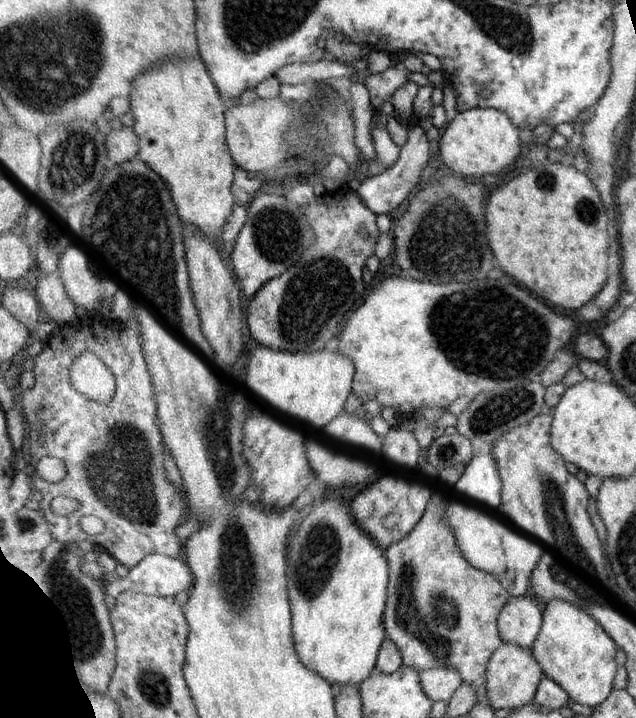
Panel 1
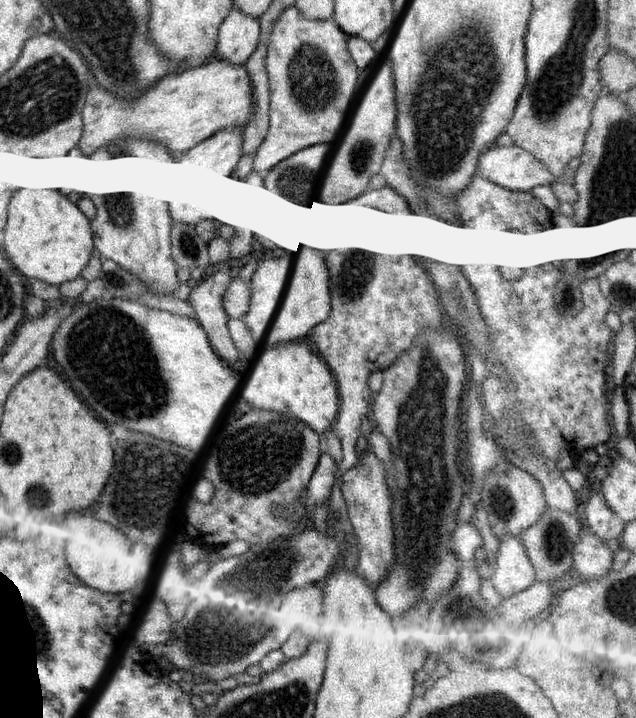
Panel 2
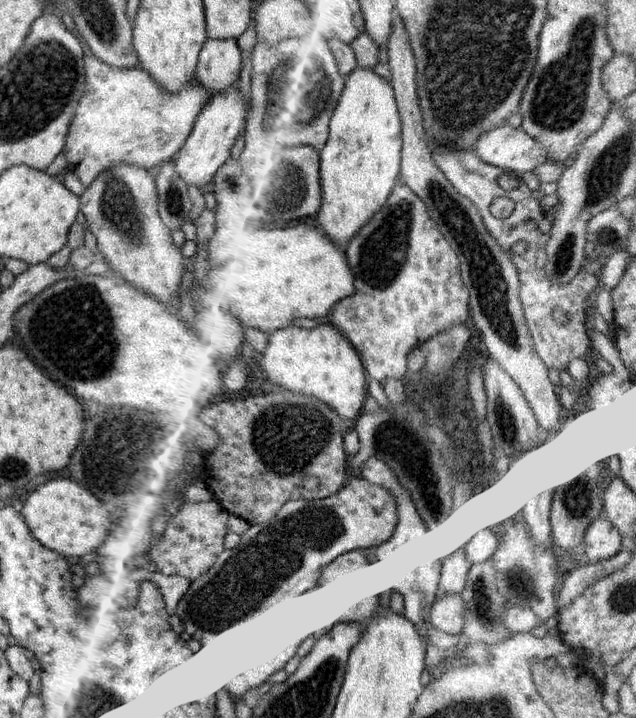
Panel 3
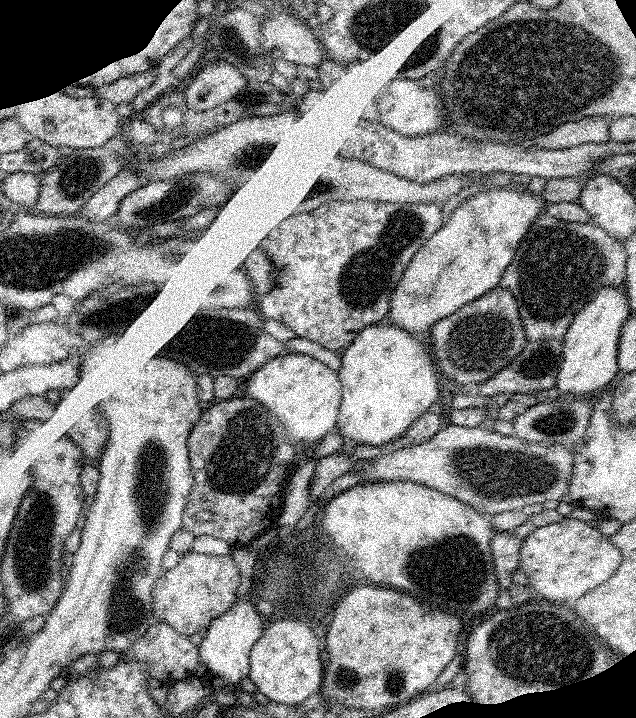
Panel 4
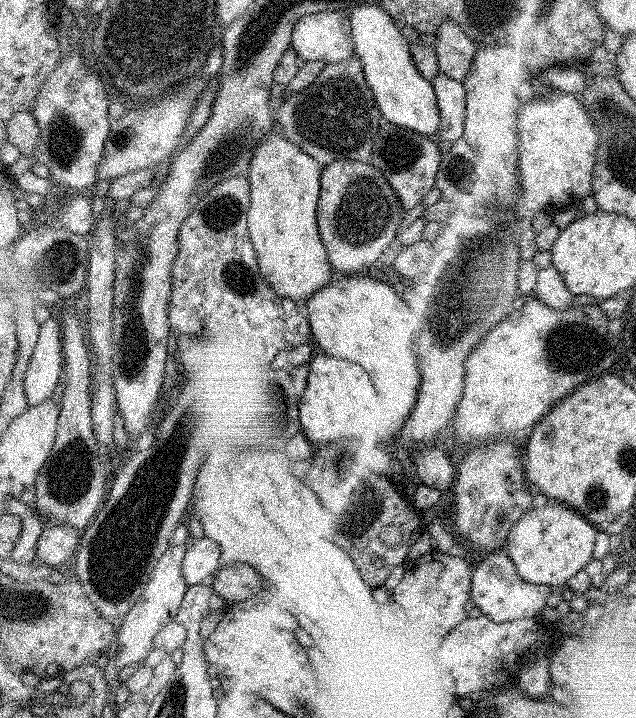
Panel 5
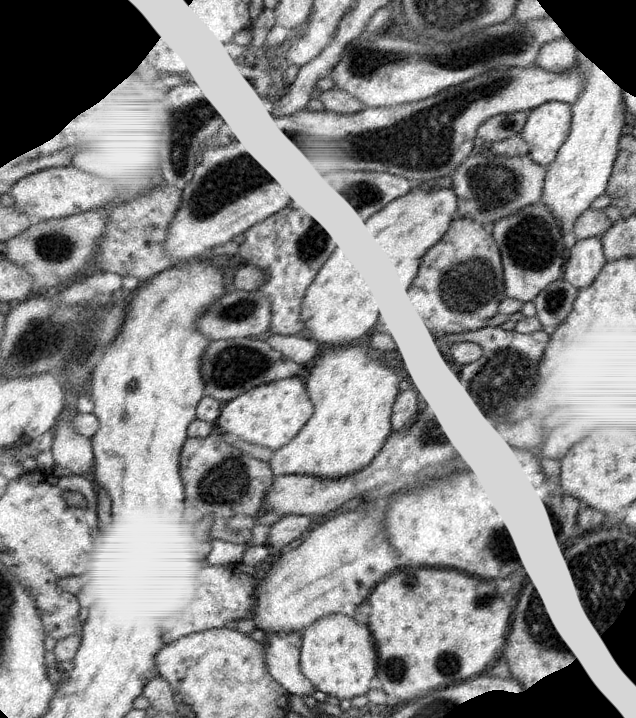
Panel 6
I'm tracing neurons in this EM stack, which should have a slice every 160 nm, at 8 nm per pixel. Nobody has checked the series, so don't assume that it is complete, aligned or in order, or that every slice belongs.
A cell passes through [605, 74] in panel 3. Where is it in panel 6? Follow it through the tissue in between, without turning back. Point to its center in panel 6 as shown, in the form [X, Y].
[294, 7]

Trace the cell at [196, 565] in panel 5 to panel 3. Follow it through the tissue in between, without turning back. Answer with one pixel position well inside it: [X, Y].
[447, 613]

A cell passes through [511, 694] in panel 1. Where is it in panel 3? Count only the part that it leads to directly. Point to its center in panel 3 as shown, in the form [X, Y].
[228, 8]

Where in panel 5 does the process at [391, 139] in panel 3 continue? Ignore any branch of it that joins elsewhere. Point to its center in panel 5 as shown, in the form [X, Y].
[284, 186]

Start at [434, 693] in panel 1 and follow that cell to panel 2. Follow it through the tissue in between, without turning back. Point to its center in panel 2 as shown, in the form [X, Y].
[312, 0]

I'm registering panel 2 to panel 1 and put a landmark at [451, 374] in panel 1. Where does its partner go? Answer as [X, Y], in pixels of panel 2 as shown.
[181, 335]

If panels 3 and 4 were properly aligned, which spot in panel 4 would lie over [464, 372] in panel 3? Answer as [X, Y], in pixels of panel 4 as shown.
[198, 230]

